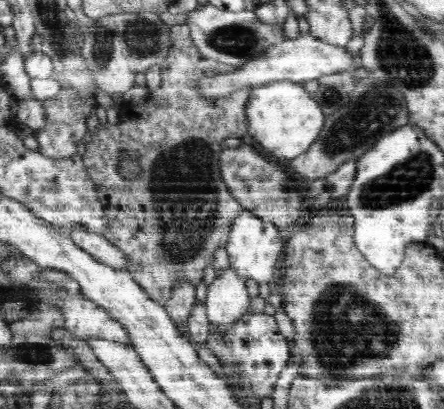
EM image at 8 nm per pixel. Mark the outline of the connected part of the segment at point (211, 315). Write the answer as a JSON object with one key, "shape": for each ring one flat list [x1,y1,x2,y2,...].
{"shape":[[228,268,207,286,206,314,218,332,225,336,250,310,250,296,244,280]]}

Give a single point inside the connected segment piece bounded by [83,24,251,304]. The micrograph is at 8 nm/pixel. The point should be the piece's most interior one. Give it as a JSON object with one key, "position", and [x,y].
{"position":[169,223]}

